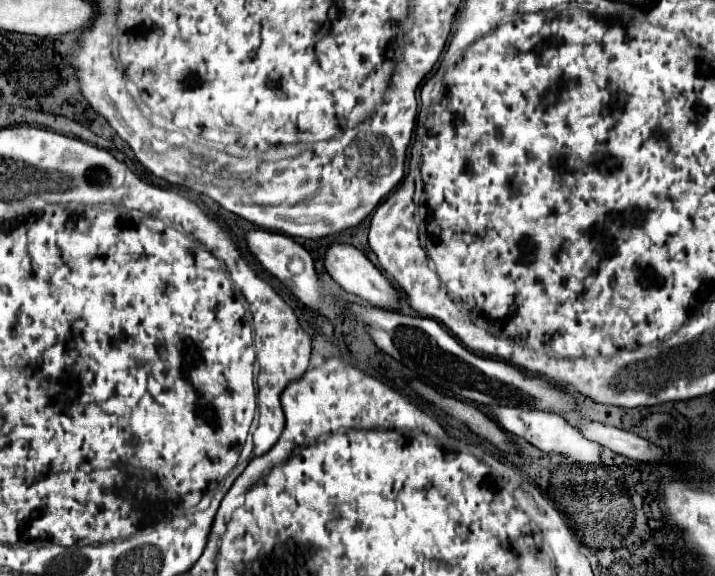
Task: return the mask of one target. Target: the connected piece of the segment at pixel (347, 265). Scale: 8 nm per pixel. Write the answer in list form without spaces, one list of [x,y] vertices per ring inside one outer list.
[[[330,244],[324,252],[324,266],[328,270],[328,274],[350,294],[356,294],[368,302],[372,302],[378,308],[396,308],[398,304],[398,296],[396,290],[392,288],[392,284],[382,276],[382,272],[364,256],[362,250],[350,246],[350,244]]]

